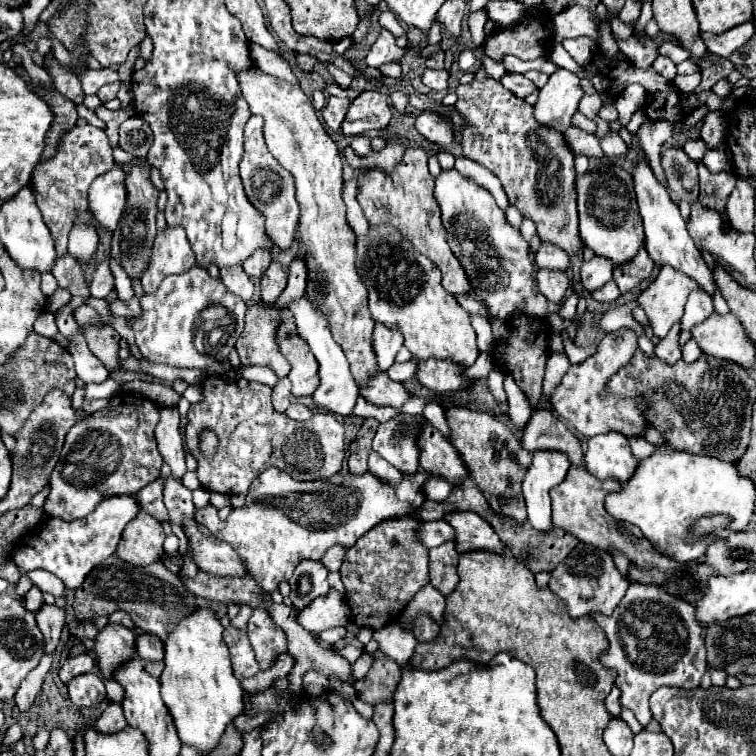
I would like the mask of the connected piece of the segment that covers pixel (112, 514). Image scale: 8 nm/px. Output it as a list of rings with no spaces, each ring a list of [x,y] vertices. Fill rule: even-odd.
[[[112,495],[98,503],[98,507],[86,519],[76,519],[70,523],[54,517],[48,519],[40,531],[24,537],[24,541],[14,549],[12,559],[22,571],[46,569],[60,577],[68,589],[78,589],[98,563],[114,555],[126,523],[130,523],[138,513],[140,503],[136,495]]]

